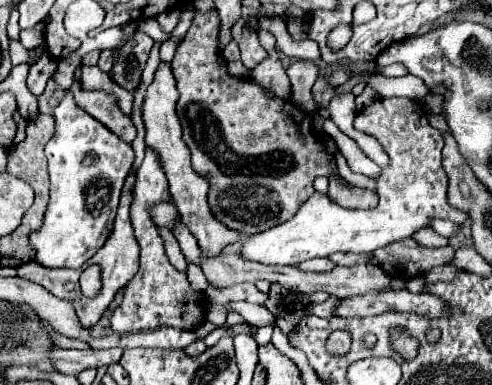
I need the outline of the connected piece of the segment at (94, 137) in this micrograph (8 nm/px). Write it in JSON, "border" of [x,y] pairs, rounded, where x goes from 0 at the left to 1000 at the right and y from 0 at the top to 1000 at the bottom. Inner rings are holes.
{"border":[[[248,68],[207,81],[189,99],[177,91],[157,138],[144,138],[116,164],[112,210],[132,252],[112,278],[112,351],[91,382],[104,455],[104,517],[83,595],[59,610],[59,636],[71,647],[67,678],[83,694],[161,699],[213,636],[213,621],[230,597],[246,491],[270,431],[274,400],[266,377],[152,273],[140,226],[148,221],[148,184],[165,169],[175,138],[238,125],[262,99],[252,91]]]}

